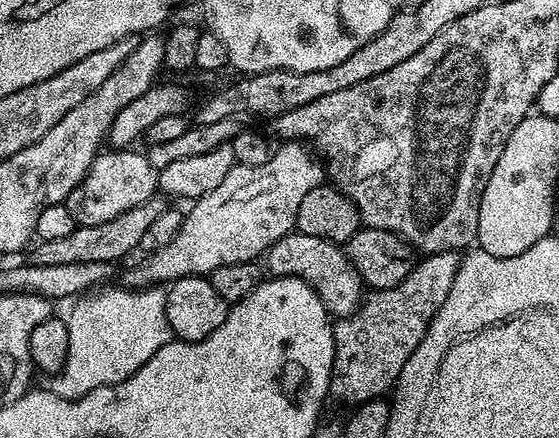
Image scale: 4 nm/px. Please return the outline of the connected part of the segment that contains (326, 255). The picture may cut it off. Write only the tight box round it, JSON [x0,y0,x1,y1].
[264,232,364,318]

